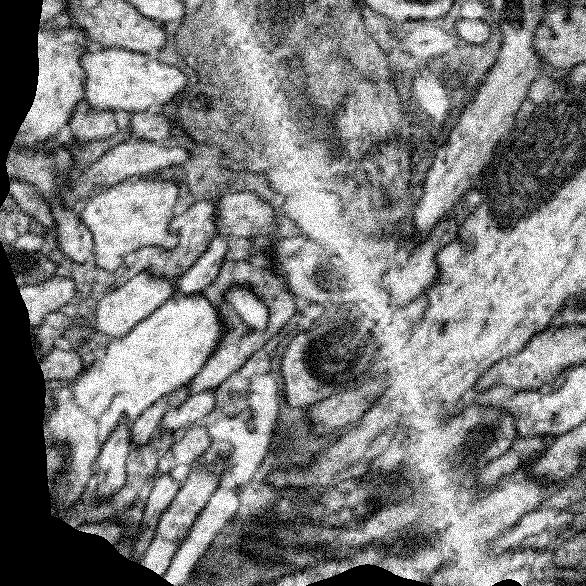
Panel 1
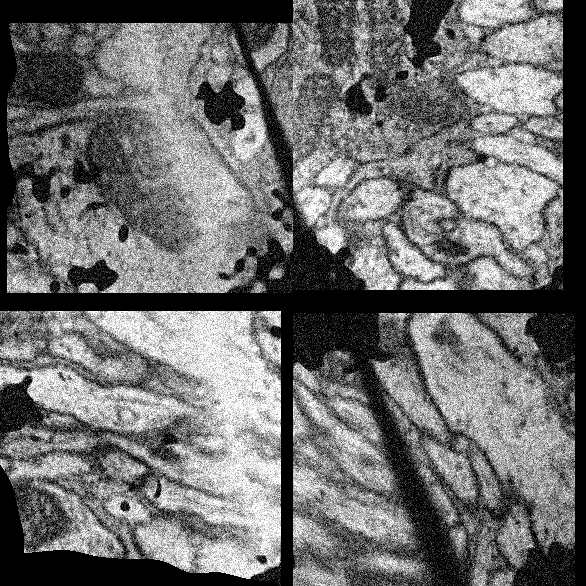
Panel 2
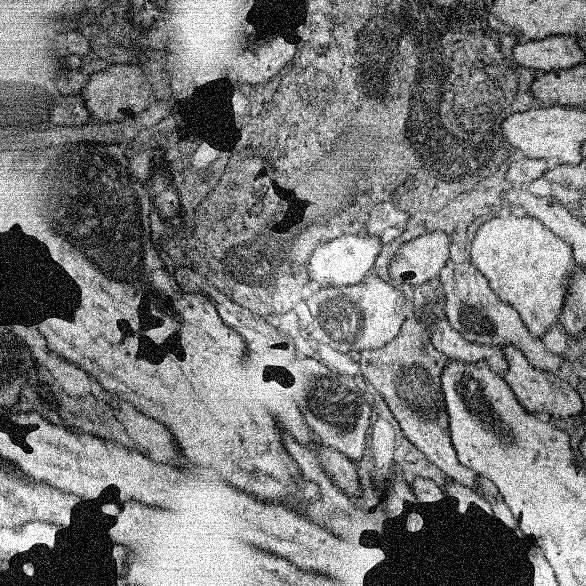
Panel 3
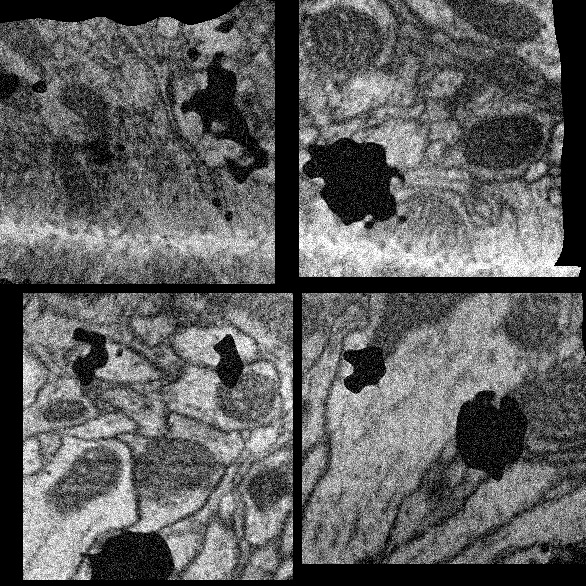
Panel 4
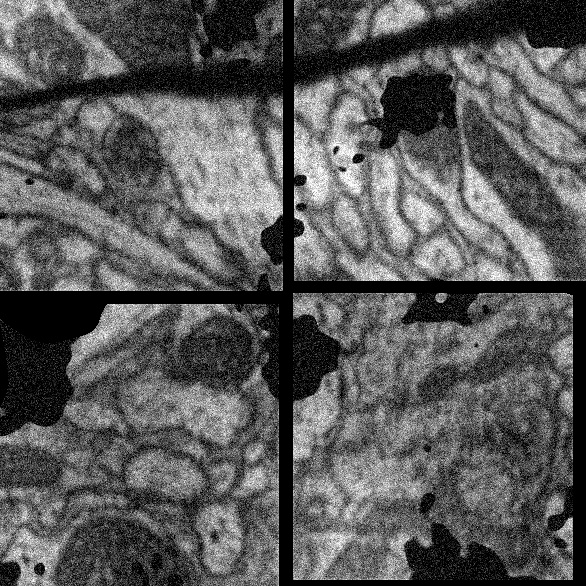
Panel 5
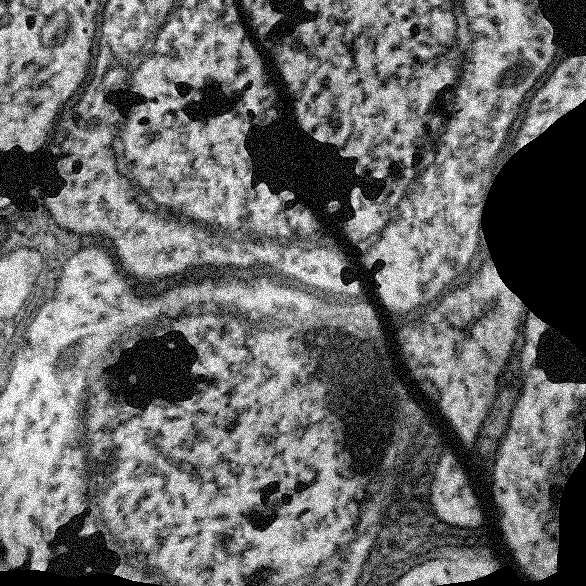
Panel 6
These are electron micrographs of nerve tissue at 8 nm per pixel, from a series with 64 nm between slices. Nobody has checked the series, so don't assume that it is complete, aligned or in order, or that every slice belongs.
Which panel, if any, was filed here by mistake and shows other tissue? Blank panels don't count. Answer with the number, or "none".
6

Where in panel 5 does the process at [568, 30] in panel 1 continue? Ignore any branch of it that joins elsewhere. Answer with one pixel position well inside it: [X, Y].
[219, 523]

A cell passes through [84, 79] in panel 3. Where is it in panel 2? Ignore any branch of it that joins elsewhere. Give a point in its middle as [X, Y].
[84, 46]

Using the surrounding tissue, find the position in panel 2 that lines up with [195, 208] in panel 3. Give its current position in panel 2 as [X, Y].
[254, 186]

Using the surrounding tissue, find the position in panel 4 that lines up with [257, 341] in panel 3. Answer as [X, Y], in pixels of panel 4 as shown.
[320, 391]

